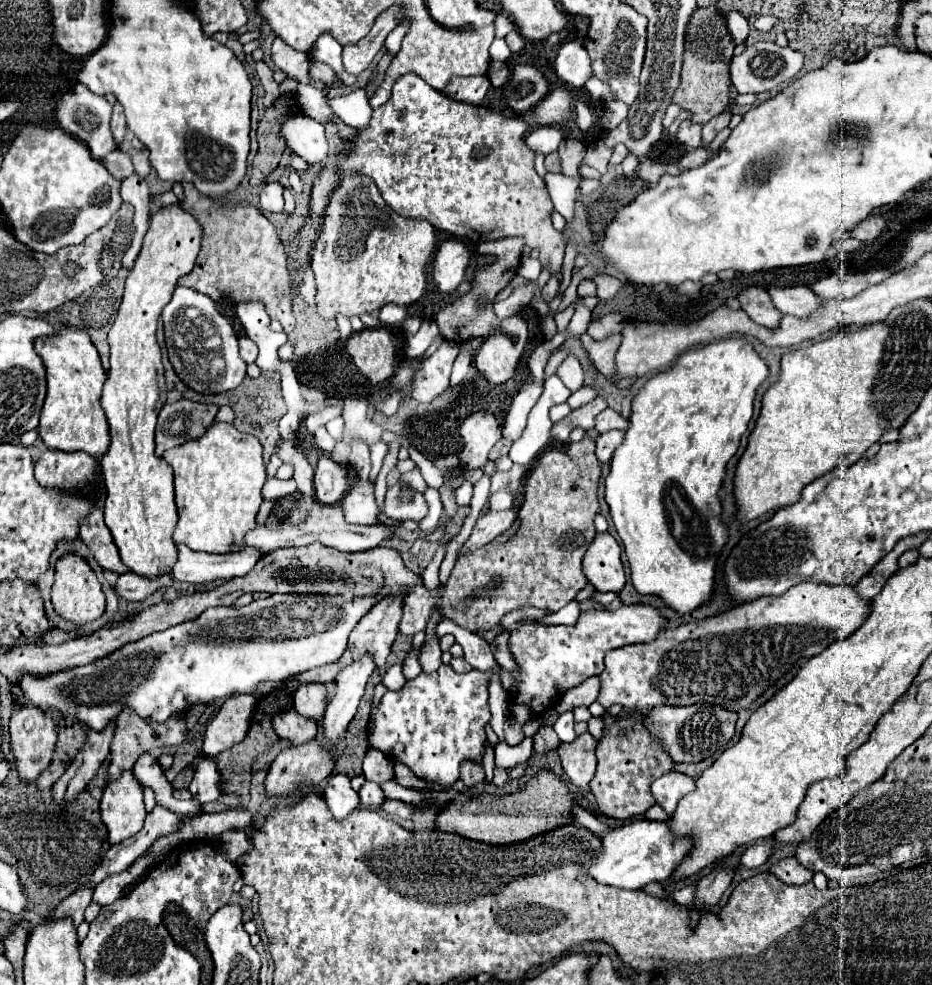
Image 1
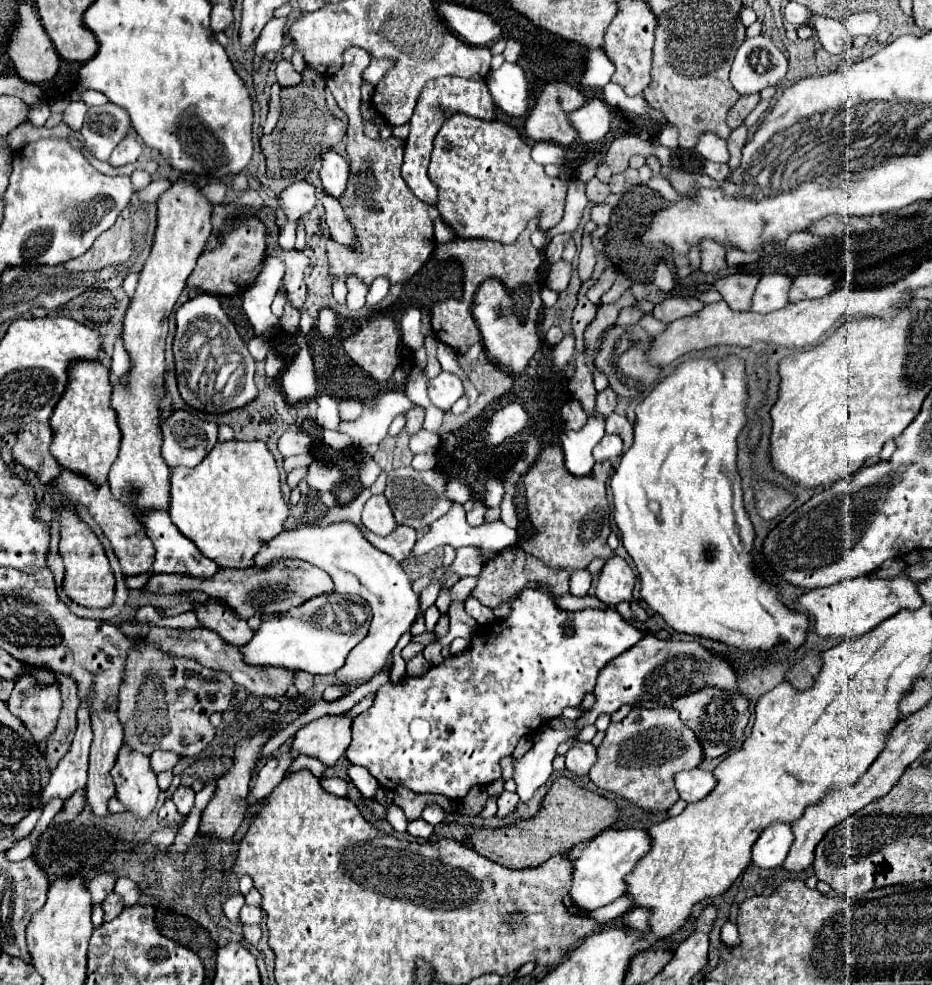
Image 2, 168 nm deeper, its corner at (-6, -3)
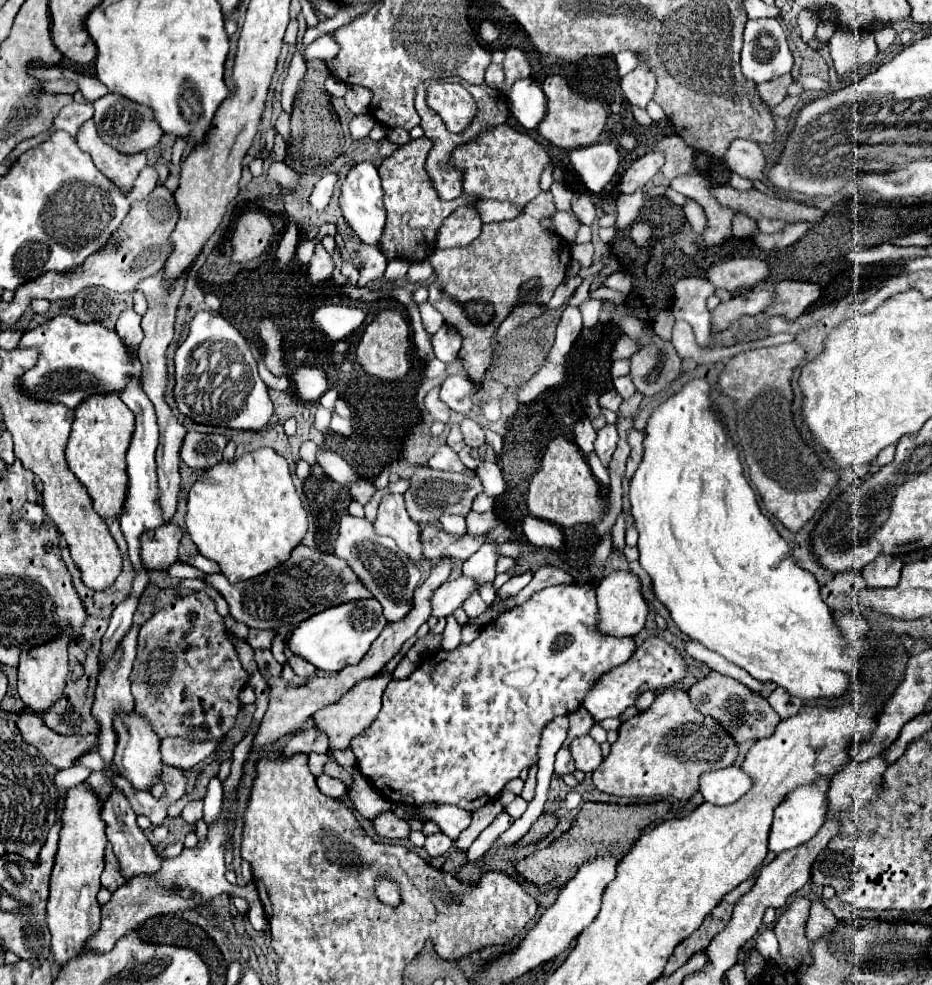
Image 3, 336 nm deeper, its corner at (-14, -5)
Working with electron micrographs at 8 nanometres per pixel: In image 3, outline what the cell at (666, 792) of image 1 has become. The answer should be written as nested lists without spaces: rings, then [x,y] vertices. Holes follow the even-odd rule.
[[[738,765],[704,773],[700,777],[700,793],[708,803],[714,805],[730,805],[738,801],[742,795],[746,795],[752,789],[752,785],[754,785],[752,777],[746,771],[742,771]]]

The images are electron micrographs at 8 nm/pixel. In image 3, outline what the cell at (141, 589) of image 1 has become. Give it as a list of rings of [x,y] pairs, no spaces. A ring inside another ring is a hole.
[[[298,545],[286,563],[260,577],[232,585],[222,573],[216,573],[208,575],[206,581],[224,595],[236,621],[242,621],[254,629],[272,629],[278,633],[288,633],[294,625],[328,607],[356,599],[372,599],[372,593],[362,585],[344,559],[314,551],[306,545]]]

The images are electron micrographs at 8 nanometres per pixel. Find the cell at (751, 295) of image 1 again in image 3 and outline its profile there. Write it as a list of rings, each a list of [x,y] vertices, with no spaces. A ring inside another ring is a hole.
[[[732,257],[712,263],[706,271],[706,279],[714,287],[728,289],[730,293],[740,287],[752,287],[768,277],[768,267],[756,257]]]

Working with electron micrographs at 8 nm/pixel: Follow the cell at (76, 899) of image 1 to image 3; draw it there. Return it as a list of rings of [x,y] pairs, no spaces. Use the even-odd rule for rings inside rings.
[[[106,849],[106,869],[102,873],[102,887],[106,887],[108,891],[116,891],[120,885],[124,885],[124,877],[118,873],[116,867],[116,857],[112,853],[112,849]]]

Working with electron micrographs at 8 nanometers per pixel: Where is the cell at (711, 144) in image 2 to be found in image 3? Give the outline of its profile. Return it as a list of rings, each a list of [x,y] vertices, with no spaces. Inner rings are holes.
[[[746,139],[732,141],[732,147],[728,149],[728,155],[724,157],[724,161],[734,173],[746,179],[766,181],[766,157],[760,145],[754,141],[746,141]]]

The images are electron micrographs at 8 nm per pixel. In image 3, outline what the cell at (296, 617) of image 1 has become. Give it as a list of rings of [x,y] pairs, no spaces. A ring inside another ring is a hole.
[[[376,599],[342,603],[340,607],[330,607],[300,623],[290,637],[290,649],[294,655],[310,661],[314,667],[336,673],[348,665],[360,663],[360,659],[366,655],[366,651],[386,627],[386,623],[388,621],[384,619],[382,605]]]

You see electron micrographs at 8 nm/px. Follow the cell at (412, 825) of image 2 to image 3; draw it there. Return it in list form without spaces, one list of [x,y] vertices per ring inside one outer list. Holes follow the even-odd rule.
[[[444,833],[430,835],[430,837],[426,837],[426,843],[424,843],[424,849],[428,851],[430,857],[442,857],[450,851],[450,847],[452,847],[452,839]]]

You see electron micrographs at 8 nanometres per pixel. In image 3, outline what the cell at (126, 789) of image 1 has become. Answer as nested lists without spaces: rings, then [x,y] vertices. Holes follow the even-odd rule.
[[[136,709],[124,713],[116,711],[114,713],[114,731],[118,737],[116,743],[116,753],[114,753],[114,765],[120,769],[120,775],[140,791],[150,791],[154,783],[160,781],[160,771],[162,771],[162,759],[160,759],[160,739],[154,733],[152,725],[148,719],[138,713]]]

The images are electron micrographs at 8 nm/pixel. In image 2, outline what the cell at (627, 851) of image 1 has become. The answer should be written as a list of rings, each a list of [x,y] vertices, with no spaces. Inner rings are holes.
[[[606,829],[582,851],[574,863],[574,885],[570,897],[580,911],[594,911],[604,907],[626,893],[628,883],[624,881],[642,859],[648,849],[652,849],[652,837],[644,829]]]

